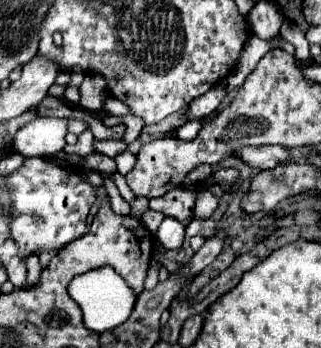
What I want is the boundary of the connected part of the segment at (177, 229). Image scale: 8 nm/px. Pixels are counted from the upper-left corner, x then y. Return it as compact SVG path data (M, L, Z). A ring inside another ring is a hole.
M166 217L160 223L156 237L166 249L178 249L184 243L184 225L180 221L176 221L174 217Z

